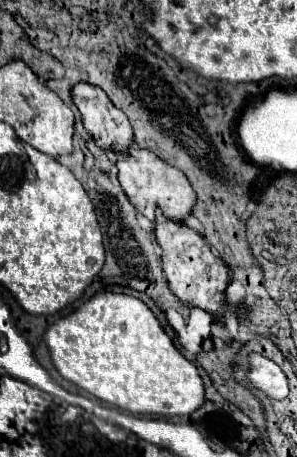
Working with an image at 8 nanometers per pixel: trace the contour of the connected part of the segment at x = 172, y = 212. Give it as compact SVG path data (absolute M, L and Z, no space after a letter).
M132 149L130 155L118 155L116 167L120 171L118 173L120 185L122 185L124 193L128 195L130 203L134 205L136 211L140 211L152 223L154 223L156 209L162 209L162 213L176 223L184 223L184 219L192 213L196 193L190 187L190 183L186 181L184 173L180 169L174 169L172 165L164 163L162 159L158 159L154 153L150 153L146 149Z

